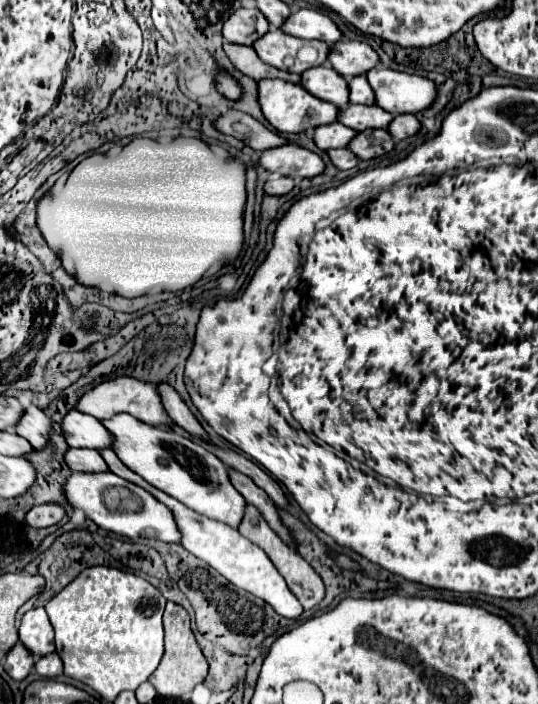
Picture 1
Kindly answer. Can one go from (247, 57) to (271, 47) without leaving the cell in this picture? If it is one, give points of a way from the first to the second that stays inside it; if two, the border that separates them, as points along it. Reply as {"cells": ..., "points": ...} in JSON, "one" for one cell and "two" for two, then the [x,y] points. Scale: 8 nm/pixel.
{"cells":"two","points":[[253,45],[259,58],[265,64],[274,66],[279,70],[291,71],[301,75]]}

